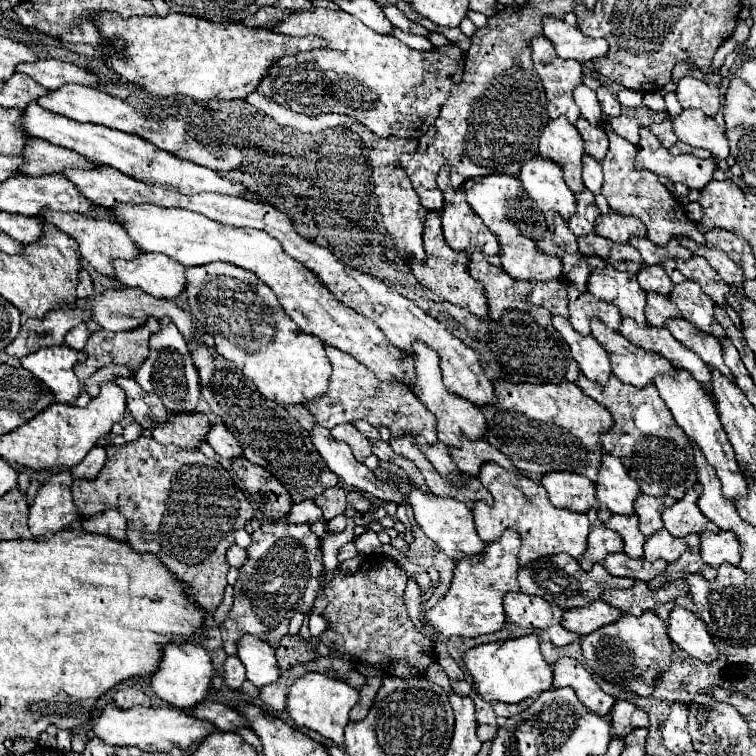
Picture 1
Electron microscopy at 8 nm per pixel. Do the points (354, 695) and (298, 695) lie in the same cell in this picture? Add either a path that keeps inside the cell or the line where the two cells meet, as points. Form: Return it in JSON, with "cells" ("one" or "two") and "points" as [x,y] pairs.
{"cells":"one","points":[[319,699],[300,689]]}

